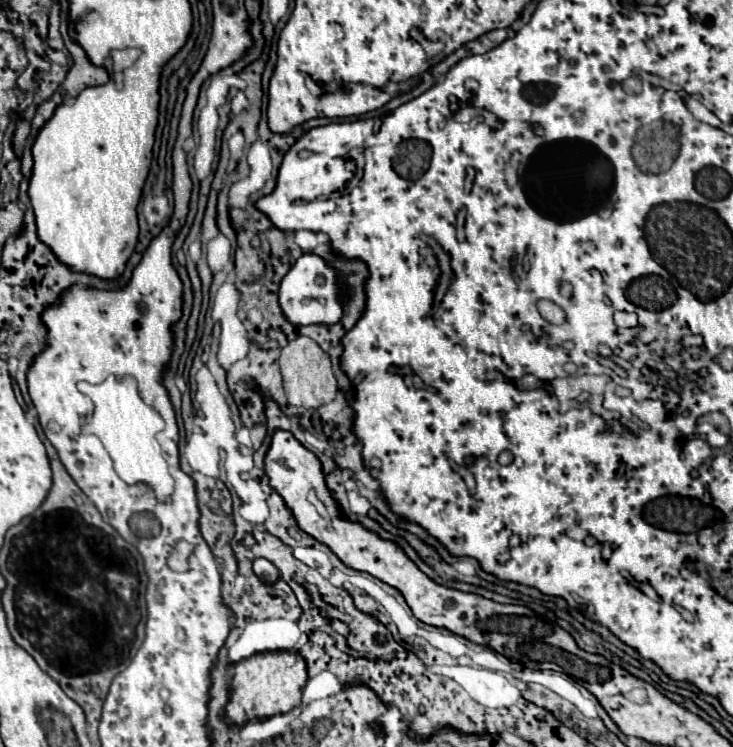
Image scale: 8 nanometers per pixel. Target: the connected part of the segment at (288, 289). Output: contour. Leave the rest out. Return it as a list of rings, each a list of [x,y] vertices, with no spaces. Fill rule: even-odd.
[[[304,253],[282,279],[278,289],[278,303],[284,317],[292,325],[312,325],[312,323],[334,325],[342,317],[342,305],[338,293],[340,287],[336,285],[336,273],[318,255]]]

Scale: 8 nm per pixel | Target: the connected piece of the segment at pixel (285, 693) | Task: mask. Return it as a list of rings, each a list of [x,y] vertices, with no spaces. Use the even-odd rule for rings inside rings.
[[[276,651],[276,653],[258,653],[248,659],[242,659],[234,665],[234,675],[230,677],[230,693],[228,703],[224,705],[224,723],[230,727],[242,727],[252,719],[268,719],[278,713],[290,713],[292,709],[300,707],[302,703],[302,689],[306,685],[306,663],[300,655],[288,653],[288,651]]]

